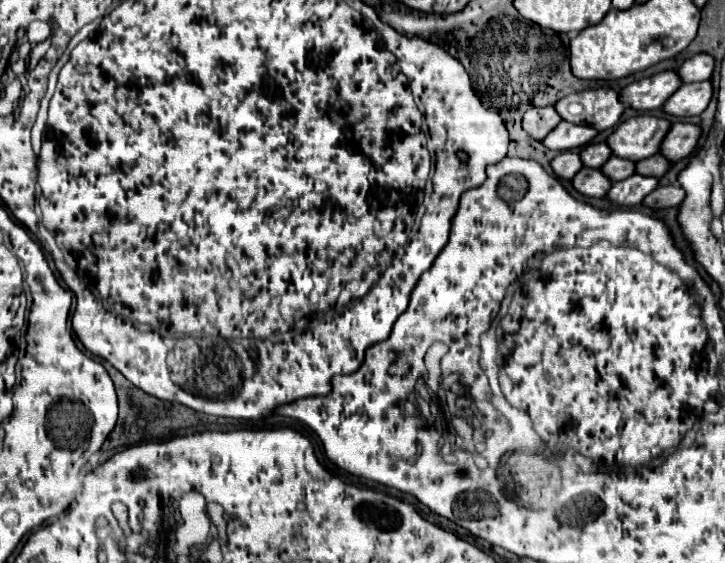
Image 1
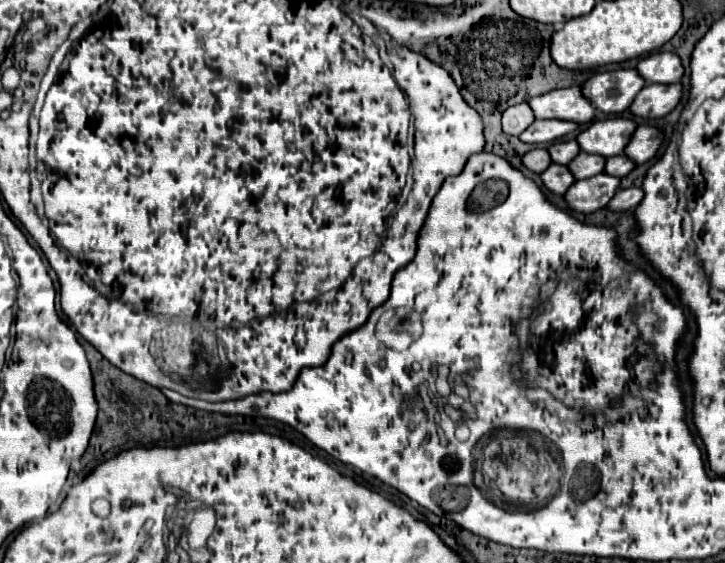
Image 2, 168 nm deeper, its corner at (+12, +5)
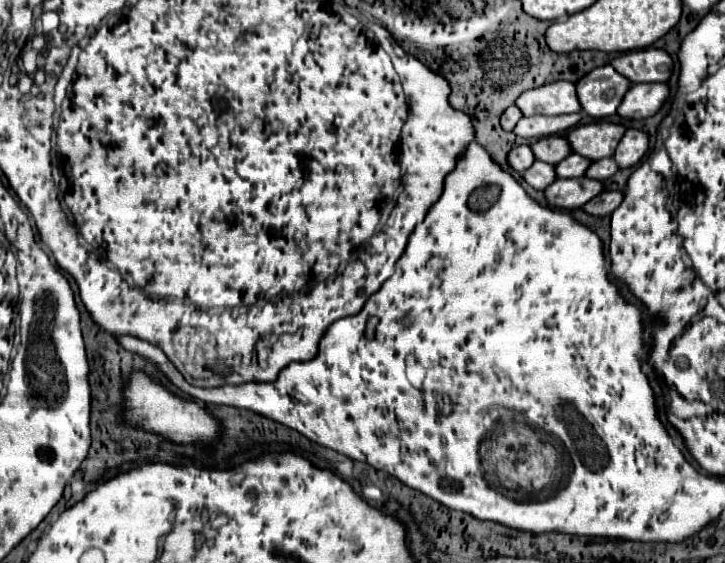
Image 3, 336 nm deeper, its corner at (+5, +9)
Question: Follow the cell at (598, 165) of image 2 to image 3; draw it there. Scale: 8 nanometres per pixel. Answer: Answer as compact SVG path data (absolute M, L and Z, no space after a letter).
M573 152L555 166L555 172L559 178L579 178L585 176L587 166L591 166L591 162L587 162L587 158L579 158L579 154Z

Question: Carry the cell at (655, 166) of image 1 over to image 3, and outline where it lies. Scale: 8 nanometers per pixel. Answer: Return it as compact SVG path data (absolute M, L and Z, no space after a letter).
M603 158L603 160L599 160L599 162L593 162L593 164L589 166L589 170L587 170L585 176L597 178L597 180L607 180L607 178L611 178L617 170L619 170L619 166L617 166L617 162L615 162L613 158Z

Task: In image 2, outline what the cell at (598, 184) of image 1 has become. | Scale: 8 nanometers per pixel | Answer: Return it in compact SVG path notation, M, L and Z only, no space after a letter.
M550 164L542 174L542 184L554 192L554 194L564 194L564 190L568 190L568 186L574 182L572 174L568 174L568 168L566 166L560 166L560 164Z

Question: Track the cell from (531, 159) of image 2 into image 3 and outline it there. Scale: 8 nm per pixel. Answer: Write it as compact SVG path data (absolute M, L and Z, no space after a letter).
M517 146L509 152L509 164L513 166L513 170L523 172L527 170L527 166L531 166L535 162L535 154L531 154L531 146Z

